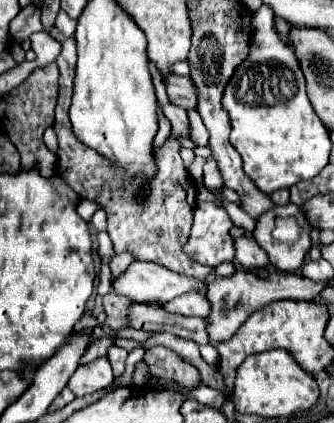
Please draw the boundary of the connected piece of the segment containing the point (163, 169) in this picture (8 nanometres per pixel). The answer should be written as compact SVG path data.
M55 24L49 28L49 34L61 44L61 54L57 56L55 64L59 66L59 102L55 108L55 124L53 130L59 140L57 150L57 172L59 176L81 196L97 202L107 212L107 232L113 242L115 254L119 252L131 252L137 260L151 260L169 270L177 270L177 274L185 274L191 278L209 278L213 268L201 266L199 262L193 262L185 252L185 240L189 238L189 230L193 226L193 210L197 208L197 188L195 180L191 180L189 172L183 166L183 160L179 156L179 142L173 138L167 138L167 142L161 148L155 148L155 160L159 166L157 178L151 180L149 198L145 202L137 200L133 196L133 190L137 188L135 182L129 182L123 178L119 170L115 170L105 158L101 158L95 150L89 150L83 146L71 132L69 122L69 106L71 106L71 86L75 78L75 38L67 38L61 32L57 32Z

